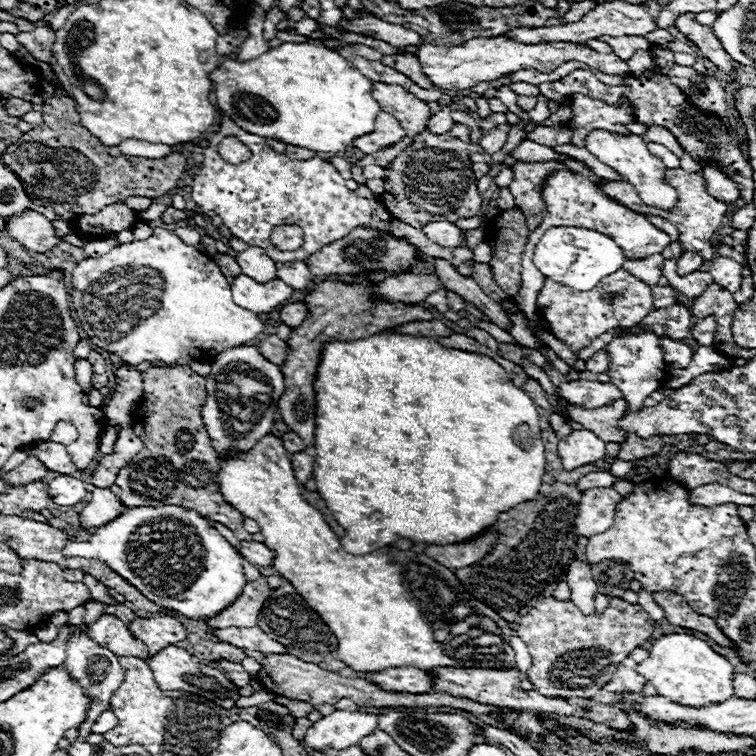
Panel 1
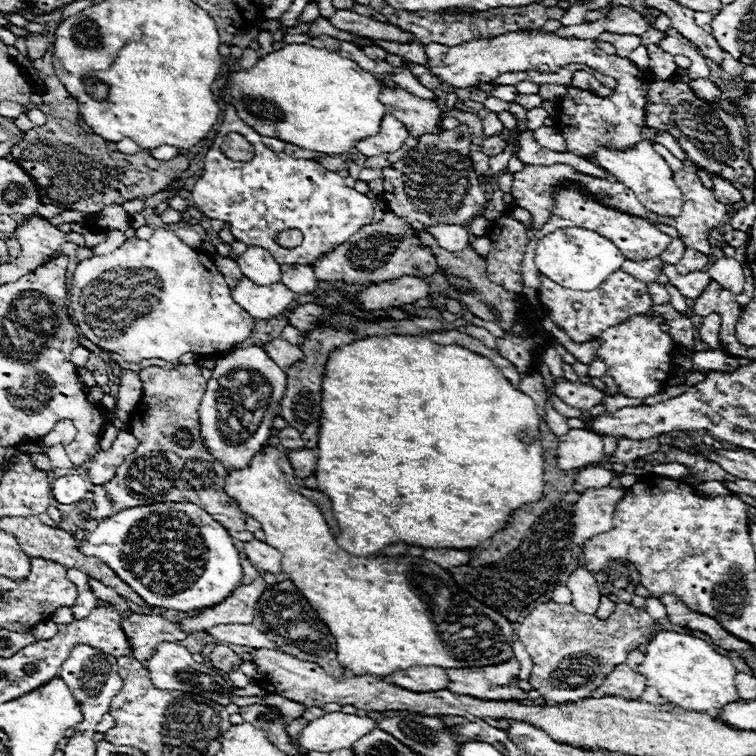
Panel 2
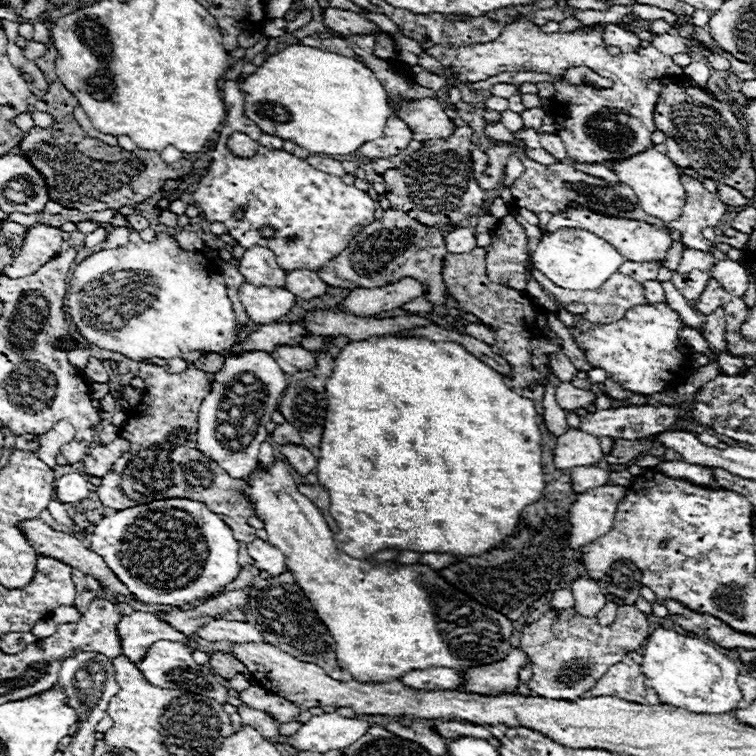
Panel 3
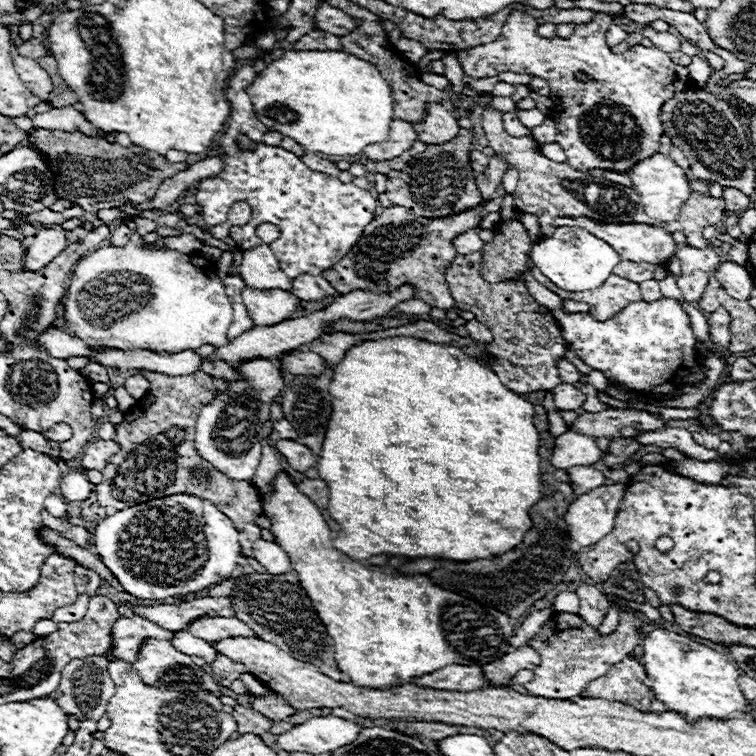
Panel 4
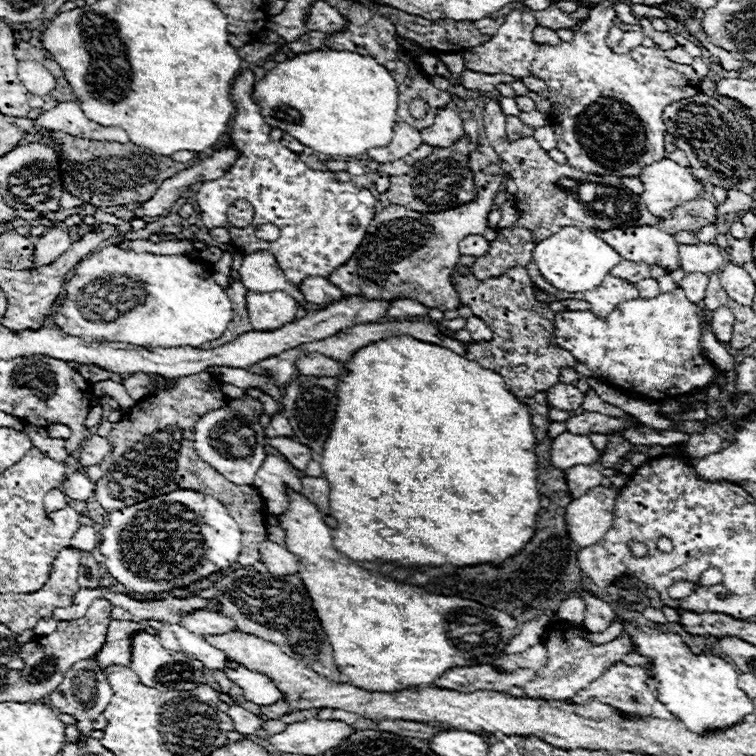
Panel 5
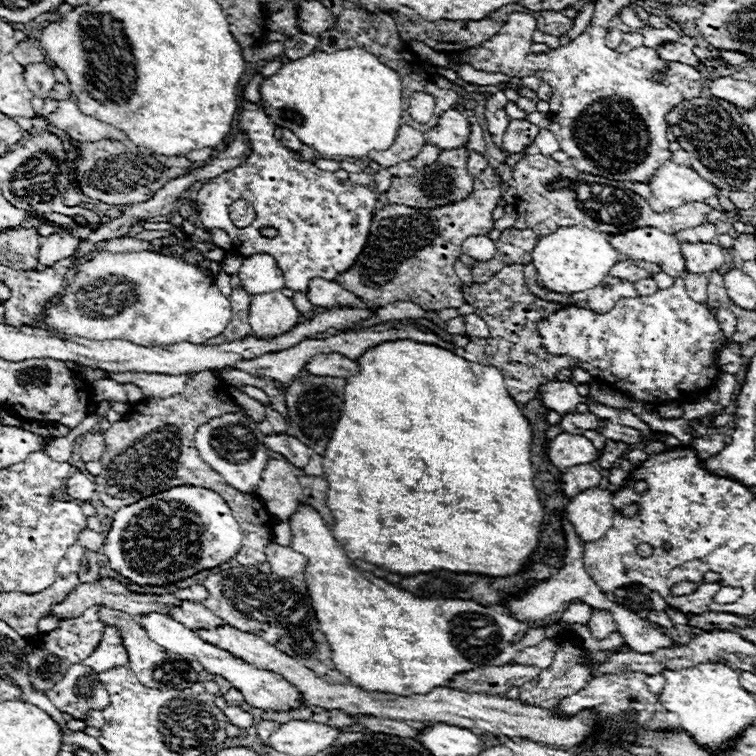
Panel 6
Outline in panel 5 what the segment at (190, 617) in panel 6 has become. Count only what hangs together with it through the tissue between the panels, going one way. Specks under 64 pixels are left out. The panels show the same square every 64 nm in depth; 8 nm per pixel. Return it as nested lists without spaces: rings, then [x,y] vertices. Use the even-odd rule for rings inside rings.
[[[188,612],[188,616],[182,616],[182,626],[198,636],[216,636],[238,630],[234,620],[216,612]]]

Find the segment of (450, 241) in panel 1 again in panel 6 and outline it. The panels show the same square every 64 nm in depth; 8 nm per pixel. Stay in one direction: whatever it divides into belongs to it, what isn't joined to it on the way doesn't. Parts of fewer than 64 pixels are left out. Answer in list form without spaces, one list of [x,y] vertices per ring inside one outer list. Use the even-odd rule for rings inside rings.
[[[470,236],[462,242],[462,254],[474,260],[490,260],[494,256],[494,242],[488,236]]]

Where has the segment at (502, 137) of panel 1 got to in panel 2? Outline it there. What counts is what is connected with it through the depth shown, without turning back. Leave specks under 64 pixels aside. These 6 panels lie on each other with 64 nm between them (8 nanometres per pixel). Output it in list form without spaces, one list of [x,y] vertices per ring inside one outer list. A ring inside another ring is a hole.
[[[498,134],[496,136],[486,136],[484,142],[482,142],[482,152],[488,154],[488,156],[494,156],[494,154],[502,152],[504,146],[506,146],[506,140],[502,136],[498,136]]]

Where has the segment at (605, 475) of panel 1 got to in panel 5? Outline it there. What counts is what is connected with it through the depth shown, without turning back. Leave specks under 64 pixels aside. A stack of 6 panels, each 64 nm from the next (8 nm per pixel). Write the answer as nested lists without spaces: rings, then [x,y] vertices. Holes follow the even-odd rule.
[[[572,466],[564,470],[564,474],[566,474],[566,484],[572,496],[582,496],[584,492],[600,486],[604,480],[604,476],[596,466]]]

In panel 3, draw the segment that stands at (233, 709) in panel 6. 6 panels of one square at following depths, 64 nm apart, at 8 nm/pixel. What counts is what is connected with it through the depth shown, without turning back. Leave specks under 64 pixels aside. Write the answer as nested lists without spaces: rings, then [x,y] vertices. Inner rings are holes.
[[[238,706],[238,714],[240,714],[244,726],[256,728],[258,732],[262,732],[264,738],[270,738],[270,740],[278,740],[280,738],[278,722],[274,718],[270,718],[266,712],[254,710],[250,706]]]

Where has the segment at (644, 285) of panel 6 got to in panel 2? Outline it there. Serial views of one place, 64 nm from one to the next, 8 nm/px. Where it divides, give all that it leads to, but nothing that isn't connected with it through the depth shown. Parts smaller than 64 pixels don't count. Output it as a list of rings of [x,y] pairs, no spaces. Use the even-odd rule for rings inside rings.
[[[658,282],[656,284],[648,284],[648,290],[650,290],[654,306],[662,306],[662,304],[670,302],[670,294],[668,294],[668,290],[662,284],[658,284]]]

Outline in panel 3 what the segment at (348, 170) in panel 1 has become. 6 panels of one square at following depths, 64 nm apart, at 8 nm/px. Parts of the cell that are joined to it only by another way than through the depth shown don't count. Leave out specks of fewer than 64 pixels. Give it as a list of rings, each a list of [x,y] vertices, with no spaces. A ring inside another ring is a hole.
[[[312,154],[312,156],[306,158],[306,162],[310,166],[314,166],[314,168],[326,172],[326,174],[334,174],[334,176],[344,176],[346,174],[344,168],[342,168],[342,164],[338,160],[332,160],[332,158],[320,158],[320,156]]]

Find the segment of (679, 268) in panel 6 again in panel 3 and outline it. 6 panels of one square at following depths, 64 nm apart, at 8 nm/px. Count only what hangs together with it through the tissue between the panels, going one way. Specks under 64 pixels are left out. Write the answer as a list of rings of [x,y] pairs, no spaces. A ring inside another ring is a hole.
[[[568,206],[564,212],[556,212],[548,226],[546,232],[554,232],[556,228],[588,228],[590,232],[596,232],[596,236],[604,236],[608,244],[612,244],[626,260],[632,262],[644,262],[644,260],[664,260],[666,250],[672,244],[670,234],[664,228],[658,228],[654,224],[646,224],[642,220],[628,220],[628,218],[616,218],[616,216],[606,216],[582,206]]]

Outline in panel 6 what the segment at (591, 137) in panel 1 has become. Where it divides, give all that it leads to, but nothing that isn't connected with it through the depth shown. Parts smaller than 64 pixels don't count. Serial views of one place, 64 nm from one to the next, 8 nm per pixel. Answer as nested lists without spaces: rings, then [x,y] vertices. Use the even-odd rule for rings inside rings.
[[[674,162],[662,164],[648,180],[648,186],[648,204],[654,212],[668,212],[686,202],[706,200],[718,192],[716,186],[700,178],[692,168],[678,166]]]

